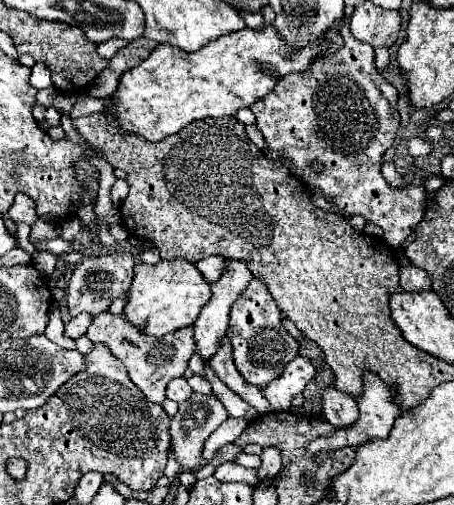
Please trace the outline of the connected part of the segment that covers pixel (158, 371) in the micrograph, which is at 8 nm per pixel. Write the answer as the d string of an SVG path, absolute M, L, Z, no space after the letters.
M102 312L98 314L86 336L96 344L104 344L128 370L130 380L144 392L144 396L154 402L154 404L162 404L166 400L166 386L170 380L180 378L184 374L184 370L188 368L188 360L192 358L194 350L196 350L196 342L194 342L194 328L184 328L184 330L176 330L170 334L164 334L162 338L150 338L146 334L142 334L138 328L134 328L122 314L120 316L112 316L110 312Z

